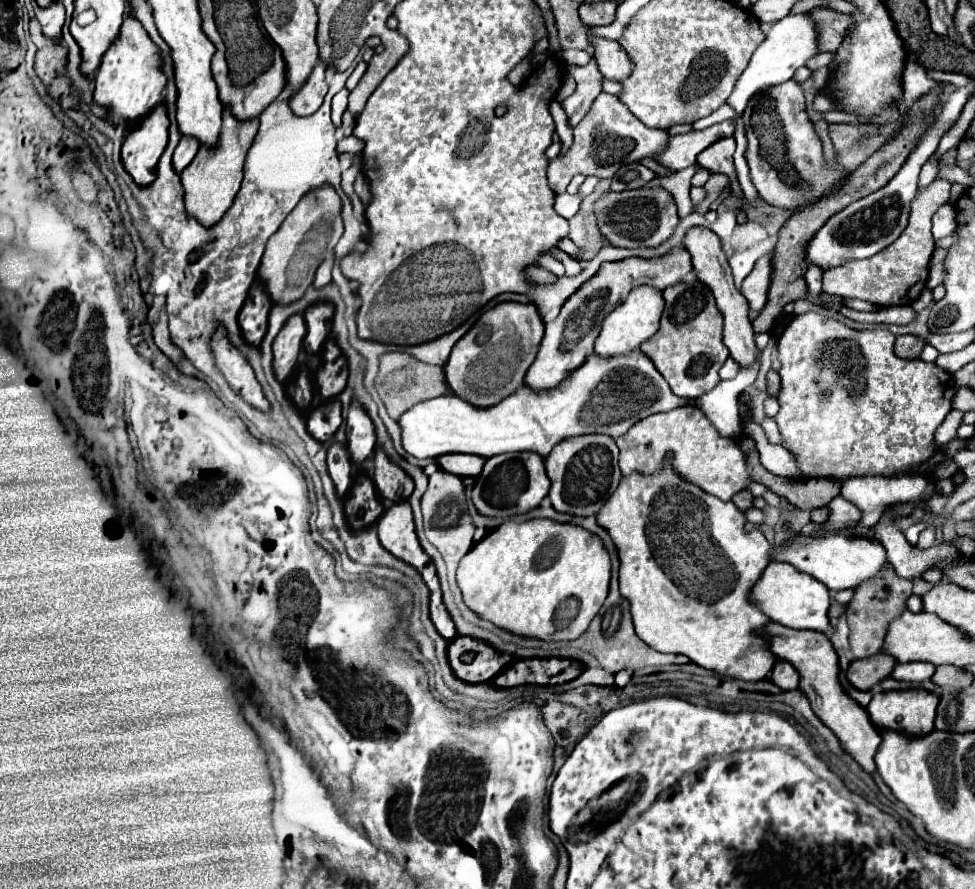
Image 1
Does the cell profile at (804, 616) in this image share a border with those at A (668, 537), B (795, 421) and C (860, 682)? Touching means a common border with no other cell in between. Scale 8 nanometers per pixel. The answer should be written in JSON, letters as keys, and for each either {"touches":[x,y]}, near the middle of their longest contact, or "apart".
{"A":{"touches":[749,593]},"B":"apart","C":"apart"}

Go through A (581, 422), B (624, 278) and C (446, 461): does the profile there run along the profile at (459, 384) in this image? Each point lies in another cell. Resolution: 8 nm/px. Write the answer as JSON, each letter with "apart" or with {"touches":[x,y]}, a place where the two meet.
{"A":{"touches":[482,408]},"B":{"touches":[535,355]},"C":"apart"}

